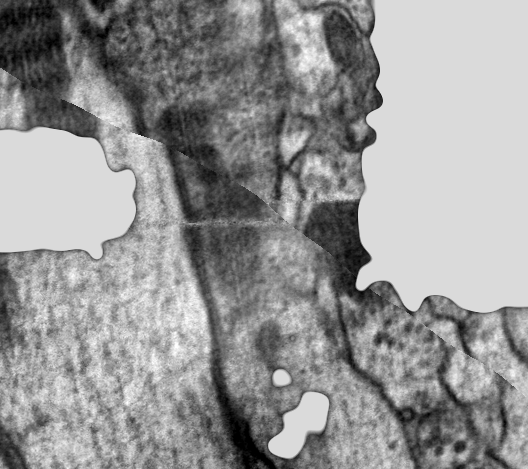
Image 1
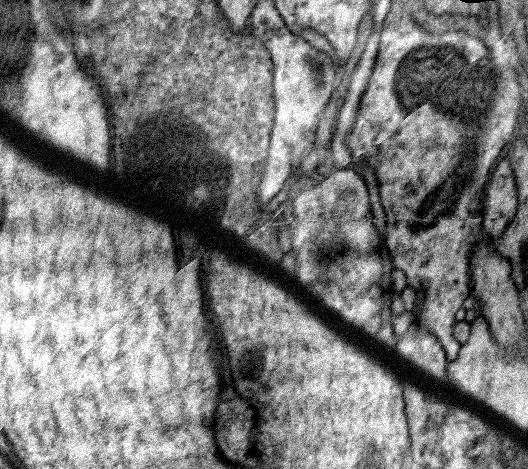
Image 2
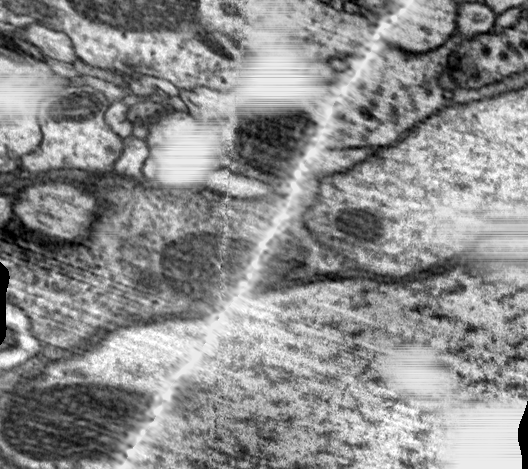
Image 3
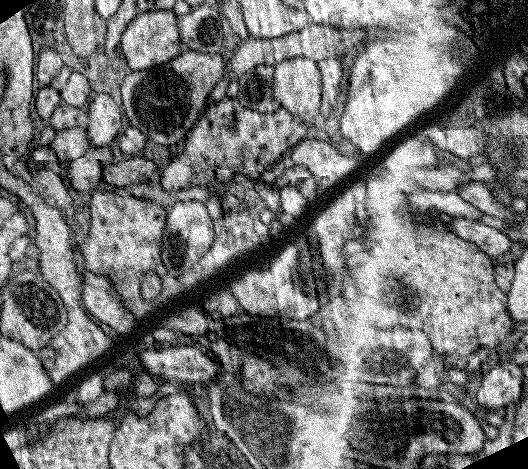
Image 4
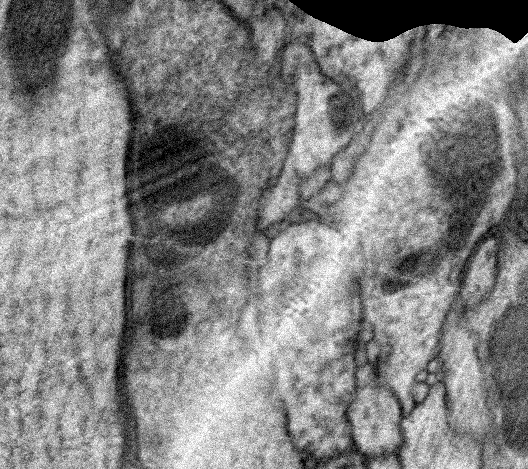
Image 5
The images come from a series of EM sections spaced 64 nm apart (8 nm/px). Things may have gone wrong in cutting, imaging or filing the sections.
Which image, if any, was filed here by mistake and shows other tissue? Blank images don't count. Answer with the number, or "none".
4

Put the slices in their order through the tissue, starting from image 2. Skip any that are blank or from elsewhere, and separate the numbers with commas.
2, 5, 1, 3

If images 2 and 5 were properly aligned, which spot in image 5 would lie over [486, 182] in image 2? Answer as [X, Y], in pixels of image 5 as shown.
[469, 255]

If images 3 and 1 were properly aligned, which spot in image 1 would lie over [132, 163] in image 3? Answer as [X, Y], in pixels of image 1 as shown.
[294, 104]

